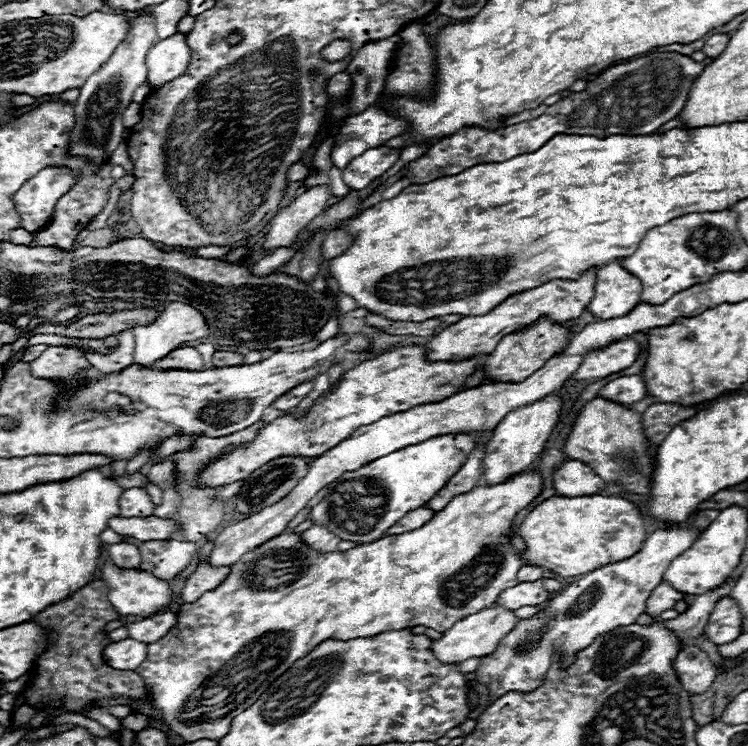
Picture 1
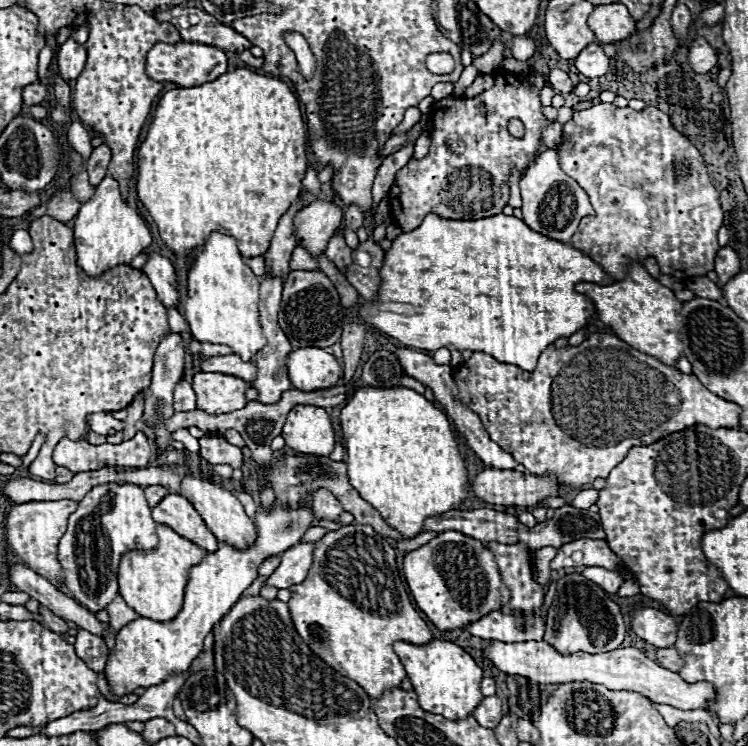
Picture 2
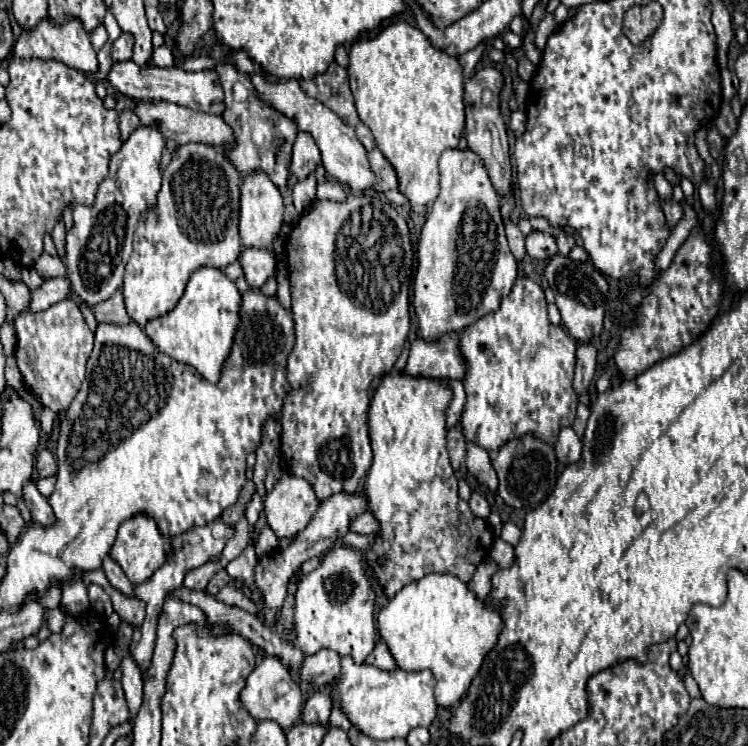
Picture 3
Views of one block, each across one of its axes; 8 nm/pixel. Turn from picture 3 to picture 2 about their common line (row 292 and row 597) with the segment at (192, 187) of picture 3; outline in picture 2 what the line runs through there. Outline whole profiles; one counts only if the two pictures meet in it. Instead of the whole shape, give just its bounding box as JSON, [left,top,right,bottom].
[118,524,206,622]

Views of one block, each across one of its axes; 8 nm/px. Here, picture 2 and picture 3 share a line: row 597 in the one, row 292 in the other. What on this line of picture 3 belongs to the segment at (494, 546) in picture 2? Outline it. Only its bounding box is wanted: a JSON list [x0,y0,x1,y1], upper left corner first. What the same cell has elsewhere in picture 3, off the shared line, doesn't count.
[458,278,578,452]

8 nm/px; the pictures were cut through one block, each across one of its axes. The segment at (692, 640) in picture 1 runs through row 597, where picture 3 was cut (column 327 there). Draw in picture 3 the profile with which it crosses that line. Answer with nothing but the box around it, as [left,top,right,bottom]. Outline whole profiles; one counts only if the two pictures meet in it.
[302,694,332,724]

